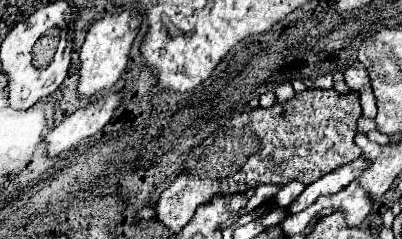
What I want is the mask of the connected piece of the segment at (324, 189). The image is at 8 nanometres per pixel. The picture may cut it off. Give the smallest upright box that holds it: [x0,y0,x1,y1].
[289,157,367,213]

